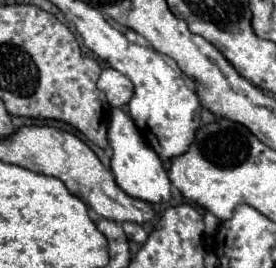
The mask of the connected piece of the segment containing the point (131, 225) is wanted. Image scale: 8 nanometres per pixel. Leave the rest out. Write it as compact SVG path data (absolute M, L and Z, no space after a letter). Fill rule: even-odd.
M125 222L123 224L123 230L125 230L125 234L127 234L127 238L129 240L133 240L133 242L145 242L147 240L147 232L143 230L143 226L139 226L139 224L135 224L135 222Z

